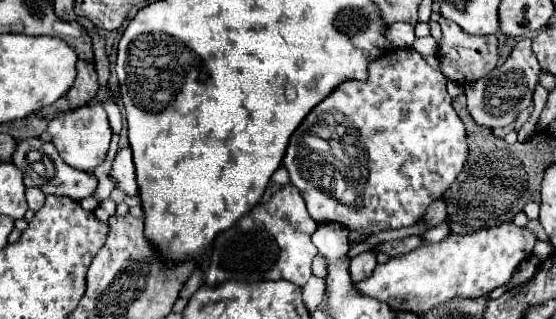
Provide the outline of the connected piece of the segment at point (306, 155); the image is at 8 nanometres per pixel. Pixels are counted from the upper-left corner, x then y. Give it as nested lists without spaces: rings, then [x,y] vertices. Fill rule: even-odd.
[[[407,47],[407,49],[393,49],[393,51],[385,53],[383,57],[379,57],[377,61],[373,61],[369,65],[369,79],[365,83],[361,83],[361,81],[345,81],[343,85],[339,85],[327,99],[323,99],[303,119],[303,123],[295,129],[295,133],[289,139],[289,147],[287,147],[287,153],[285,153],[287,157],[283,157],[283,167],[289,171],[291,183],[299,189],[301,197],[305,199],[309,215],[317,223],[335,221],[335,223],[345,225],[347,229],[365,229],[369,233],[379,233],[383,229],[401,229],[401,227],[415,225],[423,217],[425,209],[435,199],[439,199],[445,193],[445,189],[455,181],[455,177],[461,173],[461,169],[465,165],[465,159],[467,159],[465,127],[463,127],[461,119],[457,117],[457,113],[455,113],[453,105],[451,105],[451,97],[449,97],[445,85],[447,85],[447,79],[437,69],[429,67],[415,49],[411,49],[411,47]],[[315,137],[319,137],[319,139],[329,143],[329,151],[327,153],[319,155],[319,143],[315,143]]]

